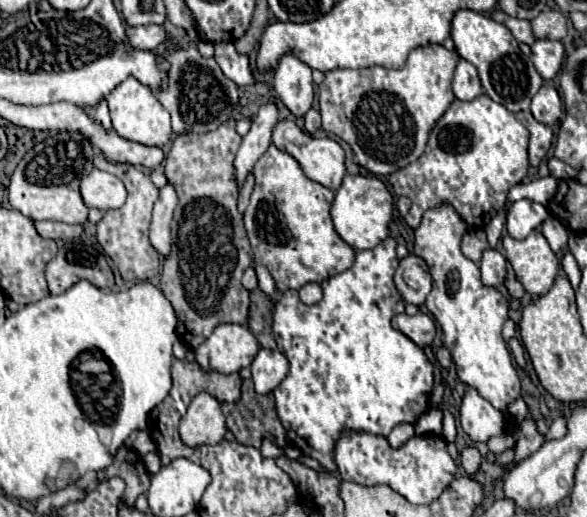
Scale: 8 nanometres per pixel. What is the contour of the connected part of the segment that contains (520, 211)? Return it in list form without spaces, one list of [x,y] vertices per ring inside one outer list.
[[[520,199],[514,201],[512,207],[508,209],[506,217],[506,229],[512,237],[524,239],[550,216],[546,207],[540,203],[534,203],[530,199]]]

